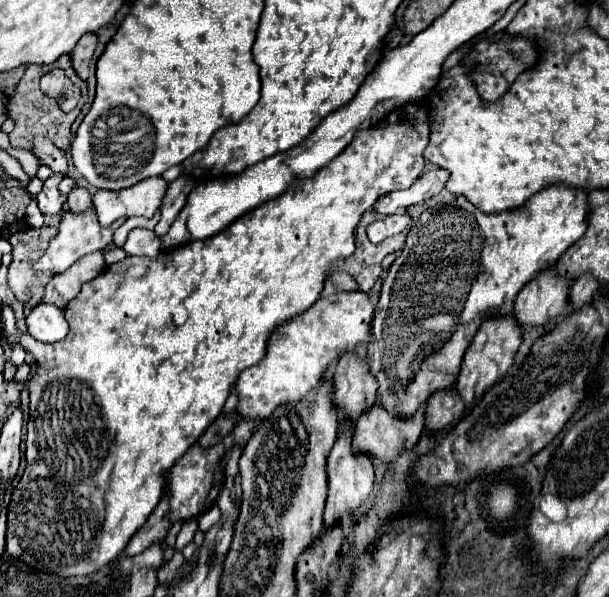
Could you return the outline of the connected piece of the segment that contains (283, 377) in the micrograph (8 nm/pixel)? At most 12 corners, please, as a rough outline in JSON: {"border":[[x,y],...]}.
{"border":[[321,297],[237,379],[237,411],[269,417],[347,351],[367,357],[375,305]]}

